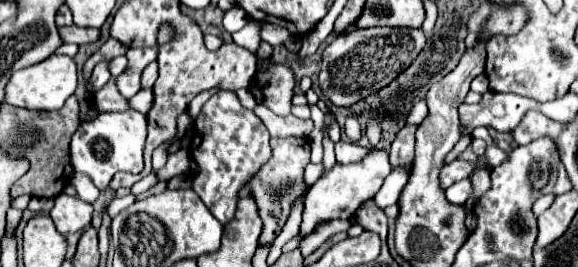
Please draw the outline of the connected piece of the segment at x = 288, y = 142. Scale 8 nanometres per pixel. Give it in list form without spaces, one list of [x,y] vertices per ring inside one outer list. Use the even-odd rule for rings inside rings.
[[[271,138],[271,158],[255,176],[245,184],[251,190],[251,196],[259,208],[263,220],[263,234],[259,236],[259,246],[271,246],[281,234],[287,216],[299,196],[305,196],[307,184],[303,180],[303,170],[309,164],[309,140],[307,138]]]

